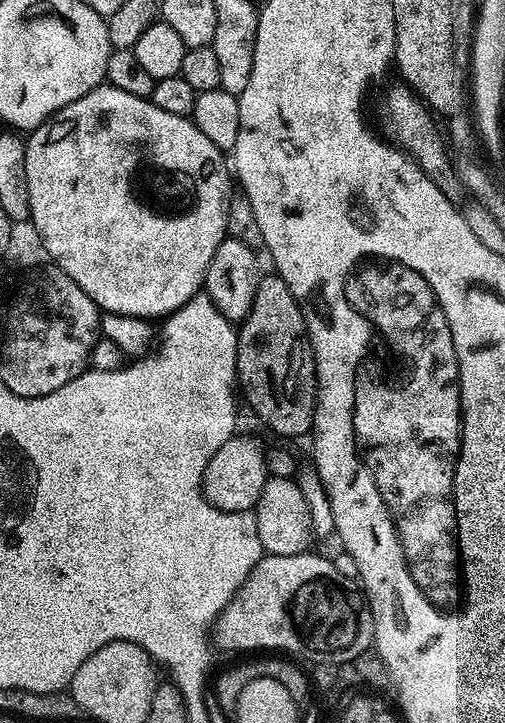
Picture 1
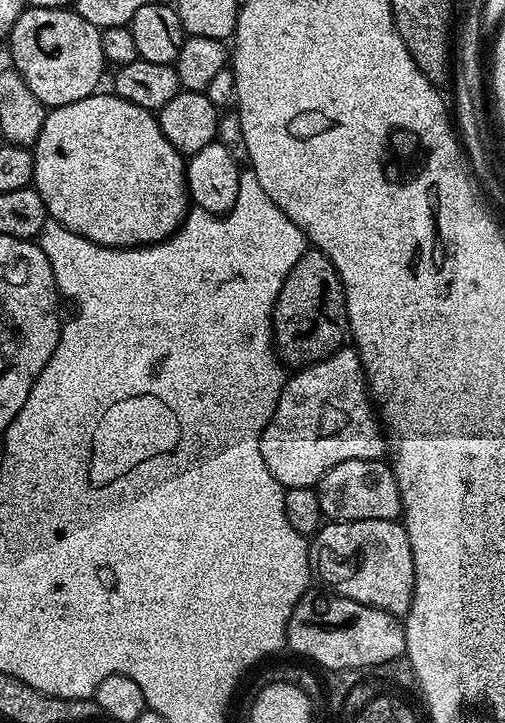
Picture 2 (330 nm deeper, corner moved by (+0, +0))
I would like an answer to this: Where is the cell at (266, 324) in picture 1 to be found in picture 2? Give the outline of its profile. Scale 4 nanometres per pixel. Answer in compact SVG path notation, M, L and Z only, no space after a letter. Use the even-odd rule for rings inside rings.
M309 247L290 274L286 274L286 282L282 282L282 290L272 307L272 342L276 355L289 369L307 368L345 347L347 332L348 315L342 282L330 258Z

